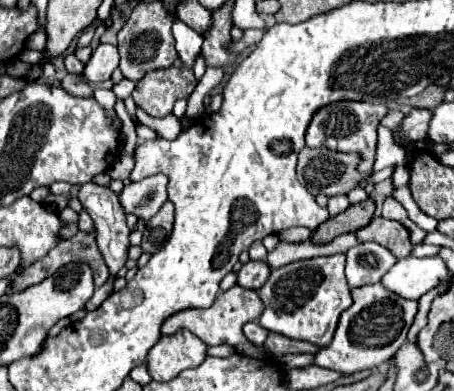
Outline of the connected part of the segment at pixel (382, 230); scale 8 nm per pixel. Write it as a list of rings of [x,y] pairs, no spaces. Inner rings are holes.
[[[377,217],[367,227],[359,229],[357,237],[359,237],[359,241],[375,241],[375,243],[387,247],[397,259],[409,257],[411,249],[413,249],[411,241],[409,241],[409,231],[401,223],[383,219],[383,217]]]

